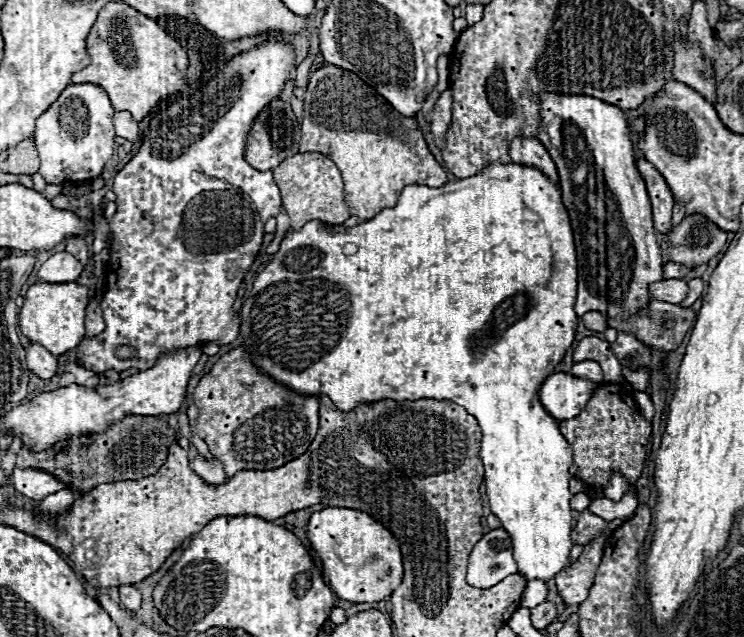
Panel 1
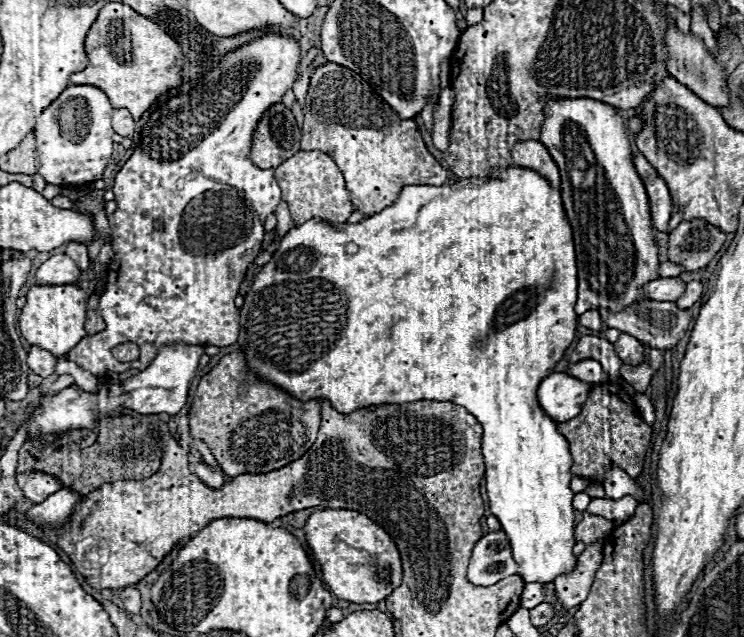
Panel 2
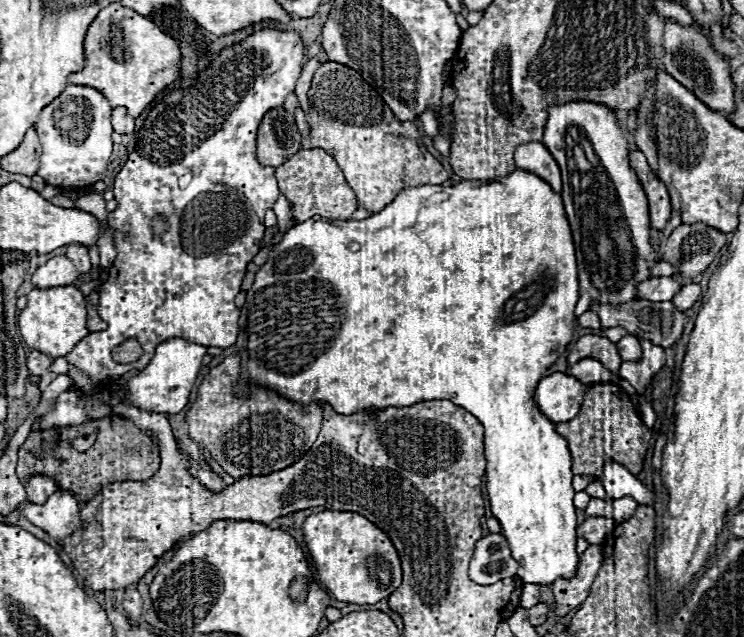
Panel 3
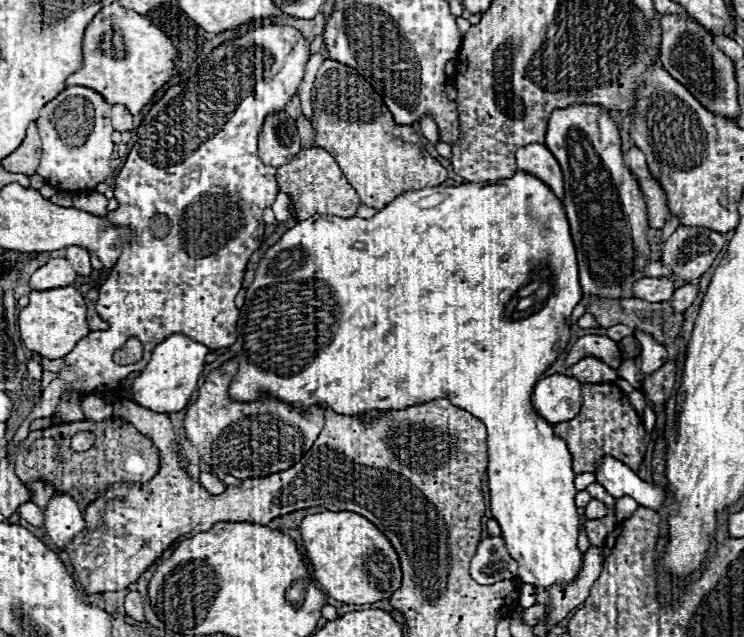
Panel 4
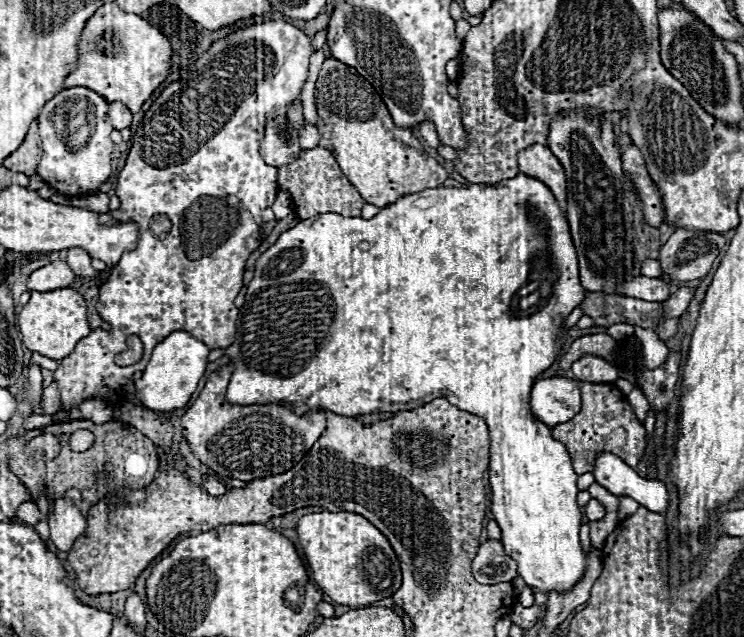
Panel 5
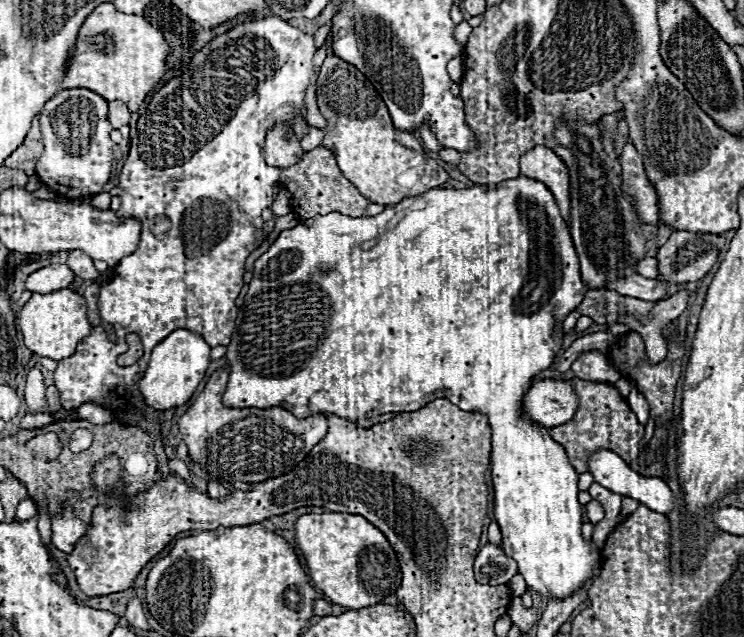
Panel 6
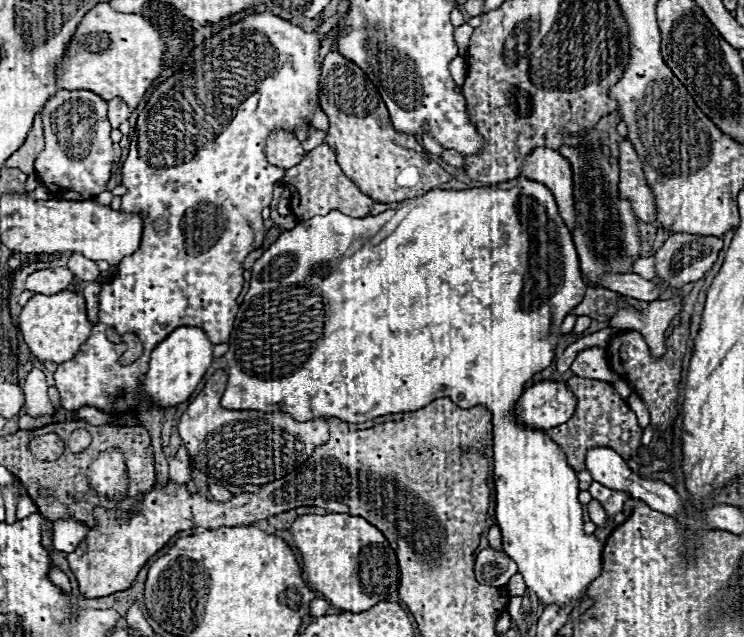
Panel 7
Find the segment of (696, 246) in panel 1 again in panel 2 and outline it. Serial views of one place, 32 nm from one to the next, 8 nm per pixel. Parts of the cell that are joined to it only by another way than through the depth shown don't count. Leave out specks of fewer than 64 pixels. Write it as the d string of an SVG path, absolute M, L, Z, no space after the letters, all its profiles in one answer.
M704 220L680 222L680 226L670 232L666 256L672 264L682 266L686 274L694 274L708 266L724 242L726 234Z

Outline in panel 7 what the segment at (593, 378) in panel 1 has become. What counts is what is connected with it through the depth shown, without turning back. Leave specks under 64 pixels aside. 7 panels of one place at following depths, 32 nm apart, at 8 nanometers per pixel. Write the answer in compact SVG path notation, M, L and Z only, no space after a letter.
M586 348L582 350L576 360L572 362L570 368L576 376L584 376L584 378L596 378L596 380L608 380L608 382L616 382L618 374L614 370L610 370L604 350L602 348Z

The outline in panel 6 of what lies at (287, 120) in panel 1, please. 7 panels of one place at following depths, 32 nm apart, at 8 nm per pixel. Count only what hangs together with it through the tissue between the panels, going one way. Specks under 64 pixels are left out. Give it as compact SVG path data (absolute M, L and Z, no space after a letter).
M278 124L268 132L262 154L270 166L288 168L288 164L296 164L296 160L300 160L304 150L300 148L292 128Z

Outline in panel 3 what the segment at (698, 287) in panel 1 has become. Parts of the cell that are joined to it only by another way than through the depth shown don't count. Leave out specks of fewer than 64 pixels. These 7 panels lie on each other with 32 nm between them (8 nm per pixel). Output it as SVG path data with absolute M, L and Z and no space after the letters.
M686 284L676 296L674 296L674 300L672 300L672 304L676 306L676 310L680 310L680 312L684 312L684 310L688 310L694 302L696 302L696 298L700 296L700 284Z

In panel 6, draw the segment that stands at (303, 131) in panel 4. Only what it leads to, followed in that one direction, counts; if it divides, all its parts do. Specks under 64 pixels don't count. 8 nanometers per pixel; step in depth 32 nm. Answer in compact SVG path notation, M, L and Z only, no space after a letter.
M310 126L310 128L308 128L308 134L300 140L300 144L302 144L302 148L308 152L308 150L320 146L322 140L324 140L324 132L318 130L318 128L312 128L312 126Z

